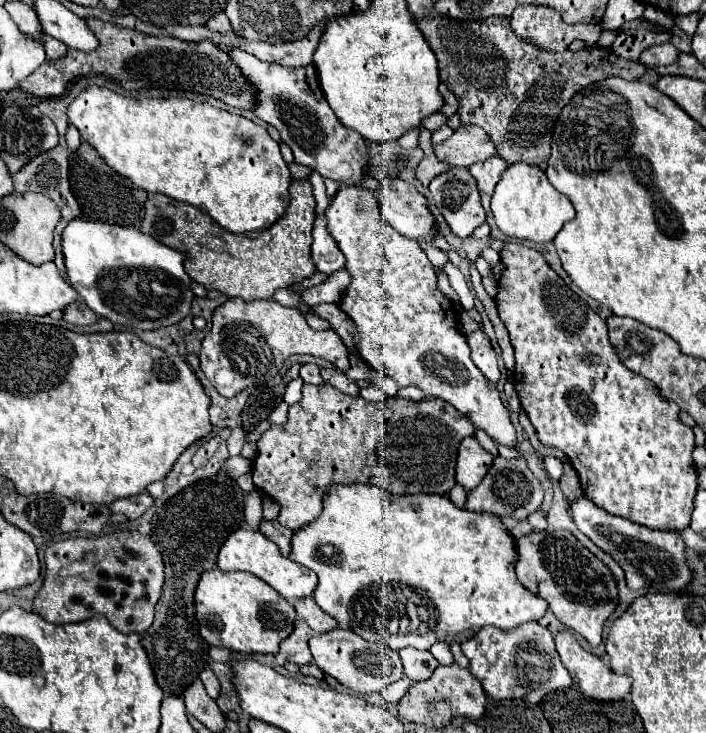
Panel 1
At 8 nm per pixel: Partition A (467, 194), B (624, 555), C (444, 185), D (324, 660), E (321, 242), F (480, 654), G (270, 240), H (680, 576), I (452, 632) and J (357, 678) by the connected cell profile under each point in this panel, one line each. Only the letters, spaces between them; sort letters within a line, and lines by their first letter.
A C
B H
D J
E
F
G
I

